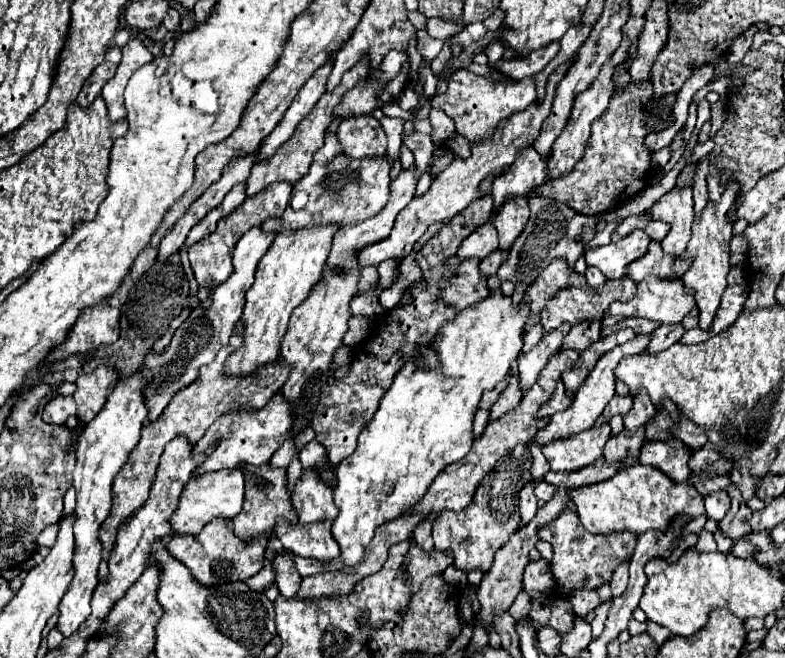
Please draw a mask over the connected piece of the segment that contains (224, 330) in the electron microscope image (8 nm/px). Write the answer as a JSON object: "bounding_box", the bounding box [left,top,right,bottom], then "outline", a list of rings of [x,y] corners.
{"bounding_box":[145,226,275,422],"outline":[[[259,226],[245,232],[233,250],[233,272],[231,272],[229,280],[225,280],[223,284],[219,284],[215,288],[211,308],[209,310],[193,310],[189,314],[189,318],[181,324],[181,328],[175,330],[169,350],[161,356],[149,354],[145,358],[145,366],[149,366],[149,370],[153,374],[153,380],[145,388],[145,400],[149,404],[149,420],[151,422],[159,418],[159,414],[171,402],[173,394],[177,390],[185,388],[187,384],[191,384],[197,378],[199,368],[203,364],[211,364],[213,358],[217,356],[217,352],[225,344],[229,344],[231,330],[233,330],[235,322],[241,318],[241,312],[245,306],[245,292],[251,288],[251,284],[255,280],[257,264],[263,258],[263,254],[269,250],[273,240],[275,240],[275,234],[265,234]]]}

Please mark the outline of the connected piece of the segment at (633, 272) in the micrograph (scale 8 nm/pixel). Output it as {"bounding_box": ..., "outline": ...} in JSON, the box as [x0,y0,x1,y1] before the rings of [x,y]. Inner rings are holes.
{"bounding_box":[629,240,691,282],"outline":[[[653,240],[649,244],[649,252],[635,260],[633,264],[629,264],[629,278],[633,278],[635,282],[641,282],[643,276],[653,274],[659,278],[677,278],[683,276],[683,272],[691,266],[691,258],[677,258],[677,256],[667,256],[667,252],[661,250],[661,242]]]}

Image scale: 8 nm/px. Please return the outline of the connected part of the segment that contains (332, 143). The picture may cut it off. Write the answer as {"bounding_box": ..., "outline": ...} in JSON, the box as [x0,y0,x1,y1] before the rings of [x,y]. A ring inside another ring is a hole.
{"bounding_box":[313,130,343,164],"outline":[[[325,130],[325,144],[313,154],[313,162],[317,162],[317,164],[327,164],[327,162],[333,160],[333,156],[337,156],[337,154],[341,154],[341,152],[343,152],[343,150],[339,148],[337,134]]]}

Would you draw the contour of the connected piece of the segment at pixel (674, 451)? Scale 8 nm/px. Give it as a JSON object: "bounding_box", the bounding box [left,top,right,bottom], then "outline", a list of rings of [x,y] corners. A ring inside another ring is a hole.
{"bounding_box":[639,438,693,482],"outline":[[[667,438],[661,442],[645,442],[641,448],[639,462],[663,470],[671,480],[683,482],[689,480],[691,476],[689,468],[691,454],[693,452],[681,440]]]}

